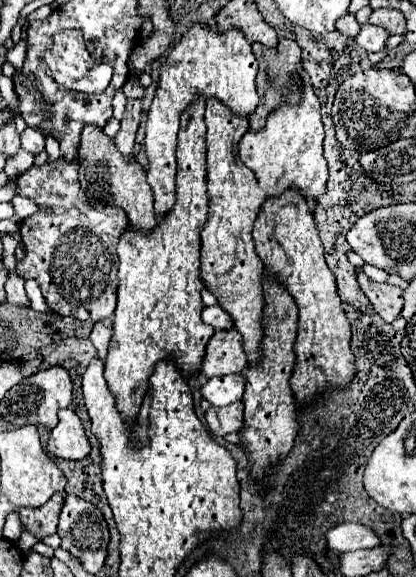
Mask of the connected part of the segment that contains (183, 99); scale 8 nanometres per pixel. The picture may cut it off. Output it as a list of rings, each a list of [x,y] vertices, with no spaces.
[[[192,23],[192,27],[184,31],[180,41],[172,47],[170,55],[160,67],[156,97],[152,99],[152,105],[148,109],[148,119],[146,119],[146,153],[150,159],[148,183],[152,185],[154,191],[156,215],[166,215],[166,211],[176,201],[174,199],[176,193],[174,153],[176,153],[176,135],[180,127],[180,113],[198,95],[204,95],[206,99],[216,97],[224,101],[232,111],[238,111],[240,115],[252,113],[258,103],[258,93],[254,83],[256,73],[258,73],[258,63],[252,53],[252,43],[238,27],[220,33],[216,27]]]

